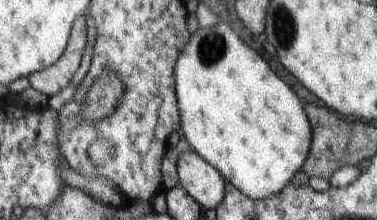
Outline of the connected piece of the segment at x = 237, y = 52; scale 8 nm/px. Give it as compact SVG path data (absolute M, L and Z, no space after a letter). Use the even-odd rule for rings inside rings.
M219 21L209 29L199 29L190 34L189 41L177 57L173 77L180 113L180 133L187 139L191 150L249 199L269 199L291 184L295 173L302 169L311 147L312 129L308 117L289 85L279 79L265 59L247 47L229 25Z

